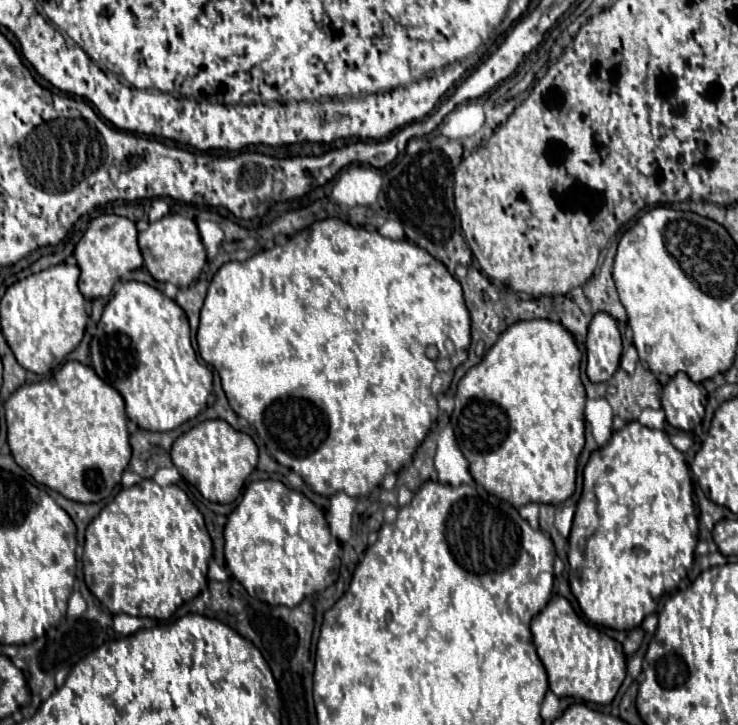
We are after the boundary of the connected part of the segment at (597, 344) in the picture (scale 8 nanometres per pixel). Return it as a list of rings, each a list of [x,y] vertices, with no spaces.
[[[597,312],[587,332],[587,376],[591,382],[607,382],[619,368],[621,334],[615,320]]]

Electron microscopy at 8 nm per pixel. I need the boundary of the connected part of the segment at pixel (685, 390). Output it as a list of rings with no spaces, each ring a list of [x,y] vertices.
[[[685,372],[675,374],[661,394],[661,408],[667,416],[667,422],[673,428],[691,432],[705,416],[705,407],[701,400],[704,395],[699,384],[691,382]]]

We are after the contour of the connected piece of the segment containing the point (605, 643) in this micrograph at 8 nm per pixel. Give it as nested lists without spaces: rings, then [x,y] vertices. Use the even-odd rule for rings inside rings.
[[[555,594],[533,618],[531,632],[537,654],[547,670],[549,686],[559,698],[571,696],[593,704],[609,704],[615,698],[625,678],[623,648],[619,642],[585,622],[567,598]]]

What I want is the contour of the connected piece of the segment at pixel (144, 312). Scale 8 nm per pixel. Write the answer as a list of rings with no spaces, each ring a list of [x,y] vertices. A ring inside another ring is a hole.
[[[117,282],[113,298],[103,310],[97,332],[91,340],[91,366],[101,380],[113,386],[125,400],[129,420],[151,432],[167,432],[195,418],[207,404],[213,390],[213,374],[205,364],[199,364],[189,338],[189,322],[177,302],[169,300],[157,288],[143,282]]]

